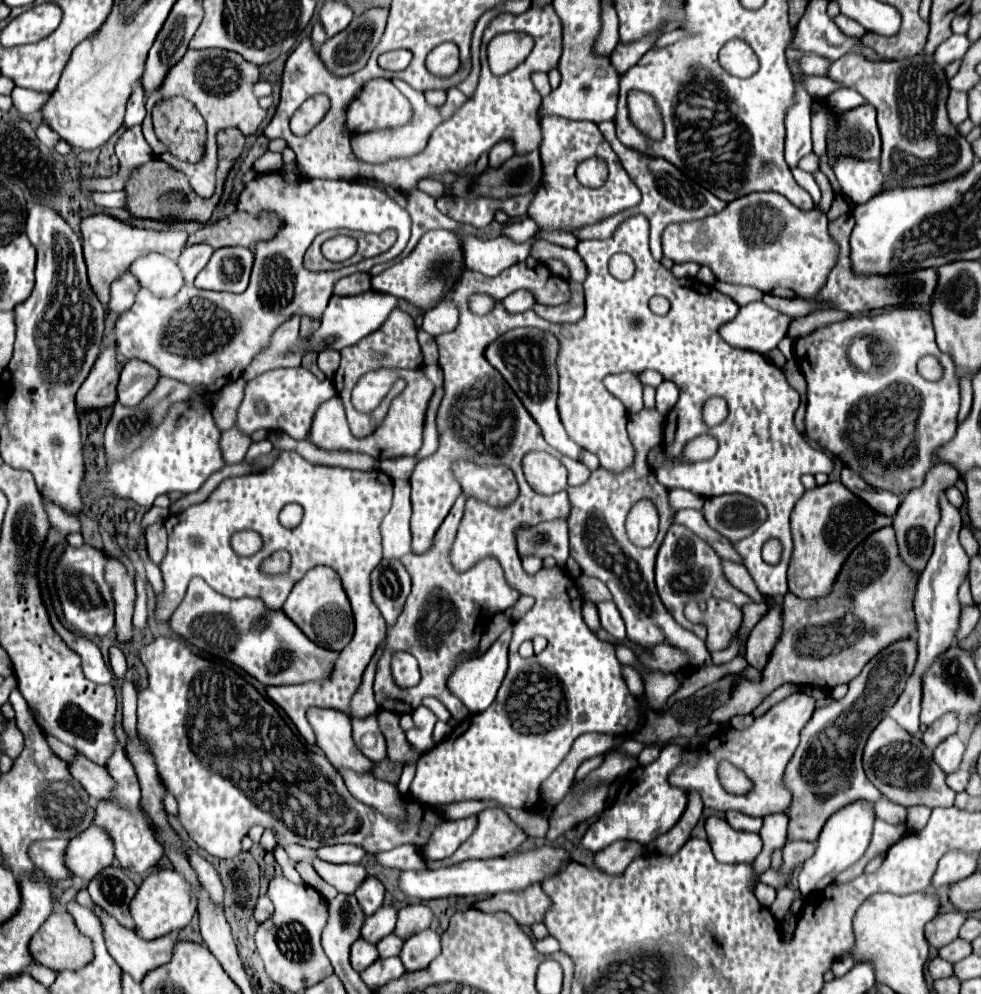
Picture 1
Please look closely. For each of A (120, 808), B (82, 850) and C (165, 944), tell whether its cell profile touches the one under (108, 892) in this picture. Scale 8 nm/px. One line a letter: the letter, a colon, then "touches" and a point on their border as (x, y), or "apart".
A: touches (125, 870)
B: touches (98, 873)
C: touches (106, 911)

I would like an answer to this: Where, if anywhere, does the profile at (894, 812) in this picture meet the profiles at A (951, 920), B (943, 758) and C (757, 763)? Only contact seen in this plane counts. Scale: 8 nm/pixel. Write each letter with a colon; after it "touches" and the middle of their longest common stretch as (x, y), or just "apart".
A: apart
B: apart
C: apart

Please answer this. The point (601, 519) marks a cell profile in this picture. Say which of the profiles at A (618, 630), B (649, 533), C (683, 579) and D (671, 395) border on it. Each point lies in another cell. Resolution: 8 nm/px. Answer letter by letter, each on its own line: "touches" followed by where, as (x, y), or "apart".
A: touches (622, 619)
B: touches (658, 524)
C: touches (660, 596)
D: touches (659, 412)

